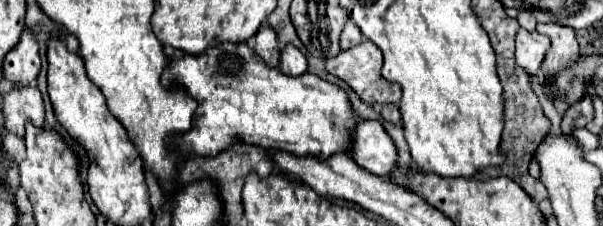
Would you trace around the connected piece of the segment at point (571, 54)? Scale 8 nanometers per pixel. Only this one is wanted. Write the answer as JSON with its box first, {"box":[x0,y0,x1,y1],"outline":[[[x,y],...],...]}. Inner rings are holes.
{"box":[536,24,580,78],"outline":[[[538,24],[536,30],[540,34],[550,36],[552,46],[542,62],[542,72],[546,78],[552,78],[564,70],[570,70],[572,64],[576,62],[576,58],[580,56],[578,52],[578,42],[574,36],[574,30],[568,26],[560,26],[560,24]]]}

